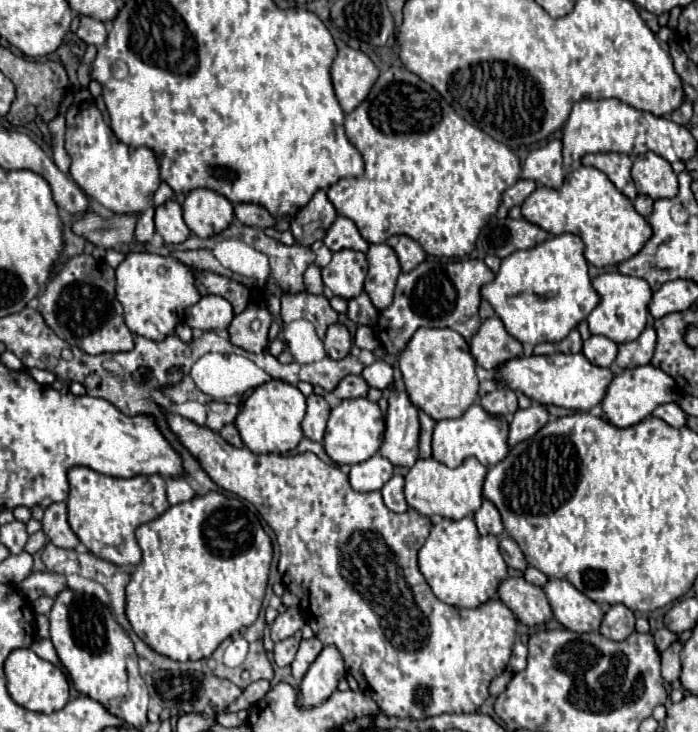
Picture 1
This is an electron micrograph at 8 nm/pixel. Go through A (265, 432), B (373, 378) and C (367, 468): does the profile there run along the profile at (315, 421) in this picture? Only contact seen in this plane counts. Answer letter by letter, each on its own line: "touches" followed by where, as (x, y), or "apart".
A: touches (303, 418)
B: apart
C: apart

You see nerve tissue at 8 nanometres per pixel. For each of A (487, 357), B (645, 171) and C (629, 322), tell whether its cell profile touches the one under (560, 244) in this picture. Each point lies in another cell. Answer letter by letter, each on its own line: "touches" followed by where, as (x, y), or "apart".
A: touches (508, 331)
B: apart
C: touches (597, 295)

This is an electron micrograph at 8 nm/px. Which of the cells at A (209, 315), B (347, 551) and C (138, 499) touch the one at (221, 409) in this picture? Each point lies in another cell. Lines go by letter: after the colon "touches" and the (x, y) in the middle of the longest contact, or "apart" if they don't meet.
A: apart
B: touches (211, 429)
C: apart

